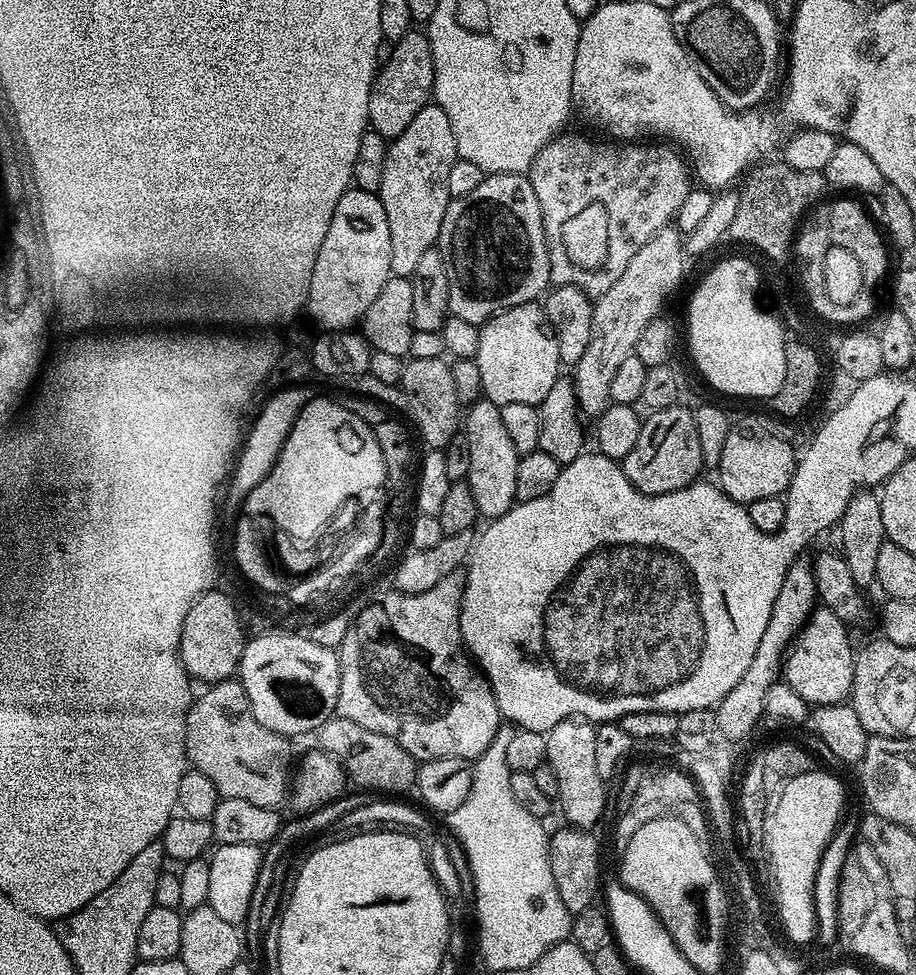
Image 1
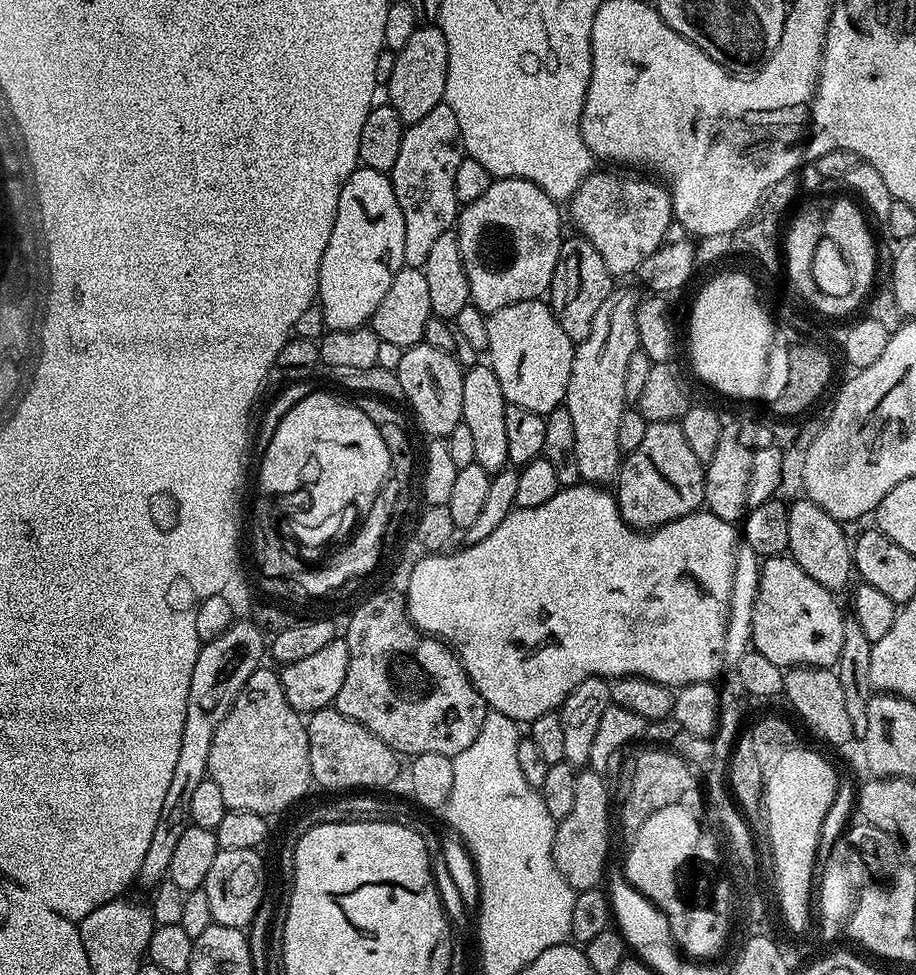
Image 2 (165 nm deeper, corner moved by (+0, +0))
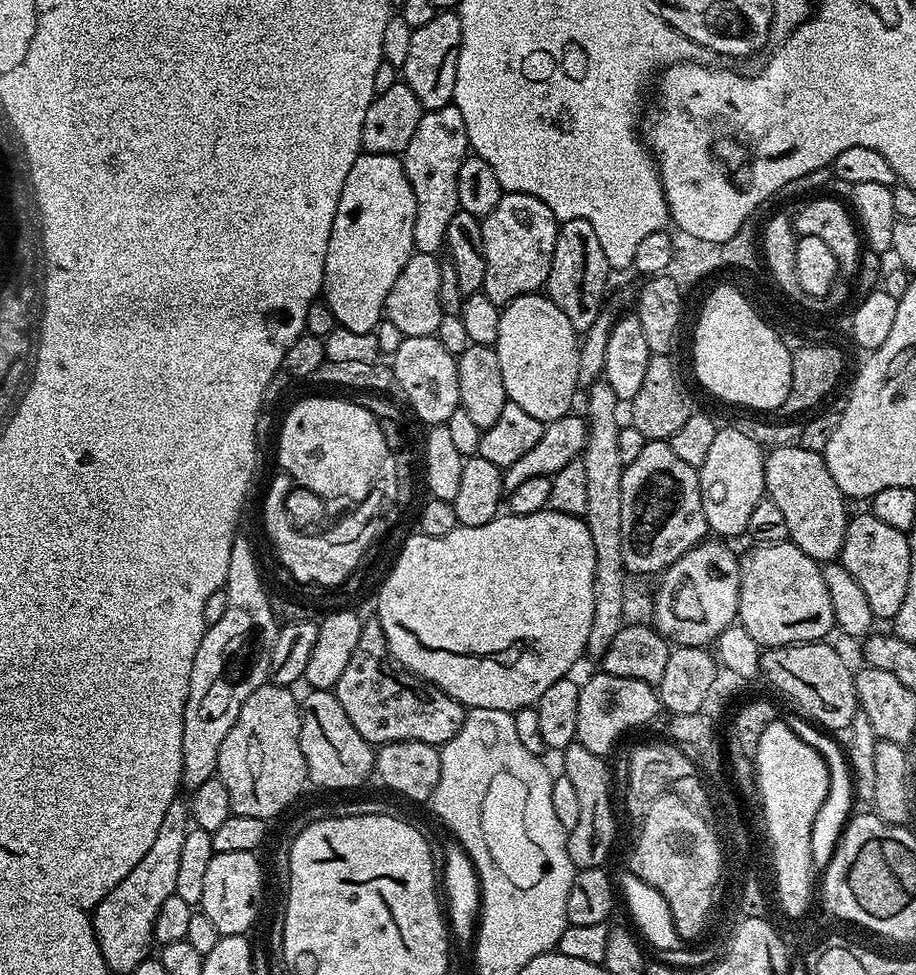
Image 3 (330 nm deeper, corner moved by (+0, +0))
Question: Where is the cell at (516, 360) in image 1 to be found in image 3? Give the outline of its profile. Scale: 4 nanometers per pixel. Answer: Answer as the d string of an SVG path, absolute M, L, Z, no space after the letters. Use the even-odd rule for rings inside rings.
M533 294L531 296L519 296L514 298L510 303L503 305L500 313L500 321L498 322L498 338L494 345L498 354L498 362L502 366L502 386L506 386L506 394L509 401L518 406L522 406L522 410L526 410L526 414L531 414L534 418L538 418L544 425L554 422L558 418L569 415L573 411L572 399L576 396L576 388L580 384L578 378L578 358L580 357L580 341L578 333L574 330L574 326L570 326L570 318L566 318L566 314L562 314L562 310L558 310L558 306L547 295Z

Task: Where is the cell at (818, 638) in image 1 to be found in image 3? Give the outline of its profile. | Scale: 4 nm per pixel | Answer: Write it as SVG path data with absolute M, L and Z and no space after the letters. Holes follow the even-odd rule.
M791 542L783 544L756 544L752 546L745 556L739 557L740 562L740 611L738 613L738 624L754 638L754 642L758 642L761 649L781 648L787 644L814 644L825 639L824 636L828 631L833 631L836 619L834 618L834 606L830 606L830 593L826 591L826 582L824 581L823 567L814 558L810 558L810 554L802 554L802 550L798 550L798 546Z

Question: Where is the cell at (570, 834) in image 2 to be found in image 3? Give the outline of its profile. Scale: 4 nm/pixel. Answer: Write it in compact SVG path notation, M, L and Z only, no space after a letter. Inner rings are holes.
M580 743L571 744L563 749L564 768L562 774L570 778L570 783L578 794L578 803L582 809L578 813L578 822L574 830L568 833L568 853L573 868L598 868L612 852L612 843L616 840L616 816L612 813L612 776L608 773L608 760L605 757L586 750Z

